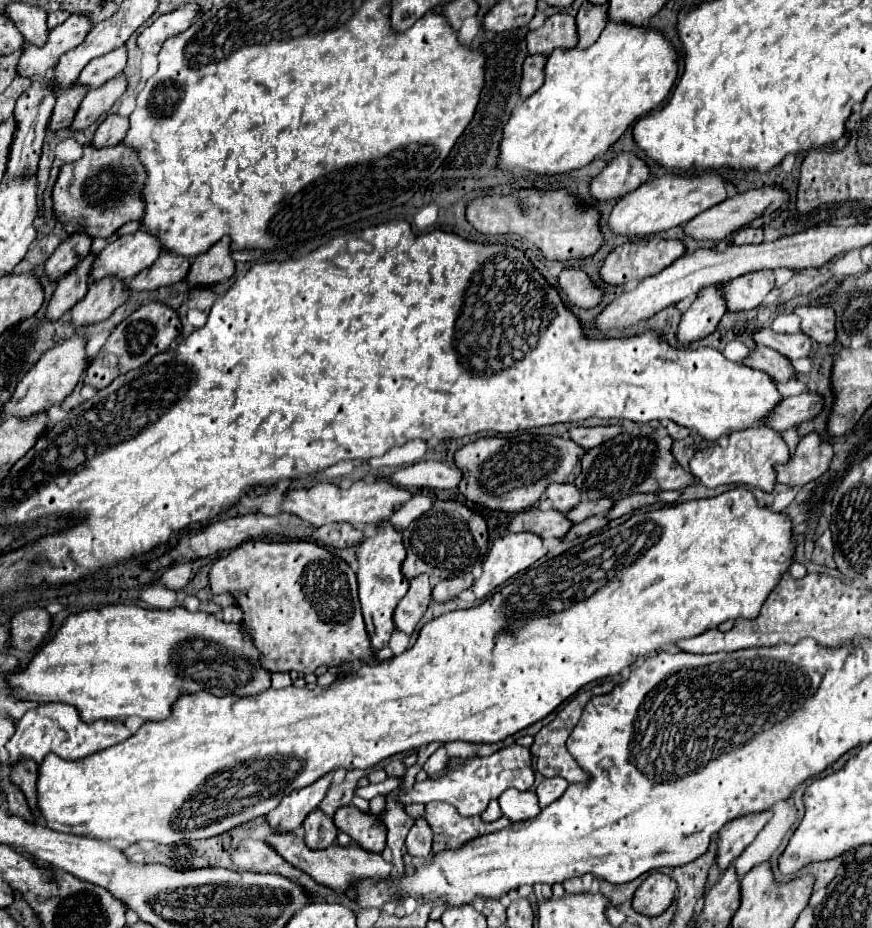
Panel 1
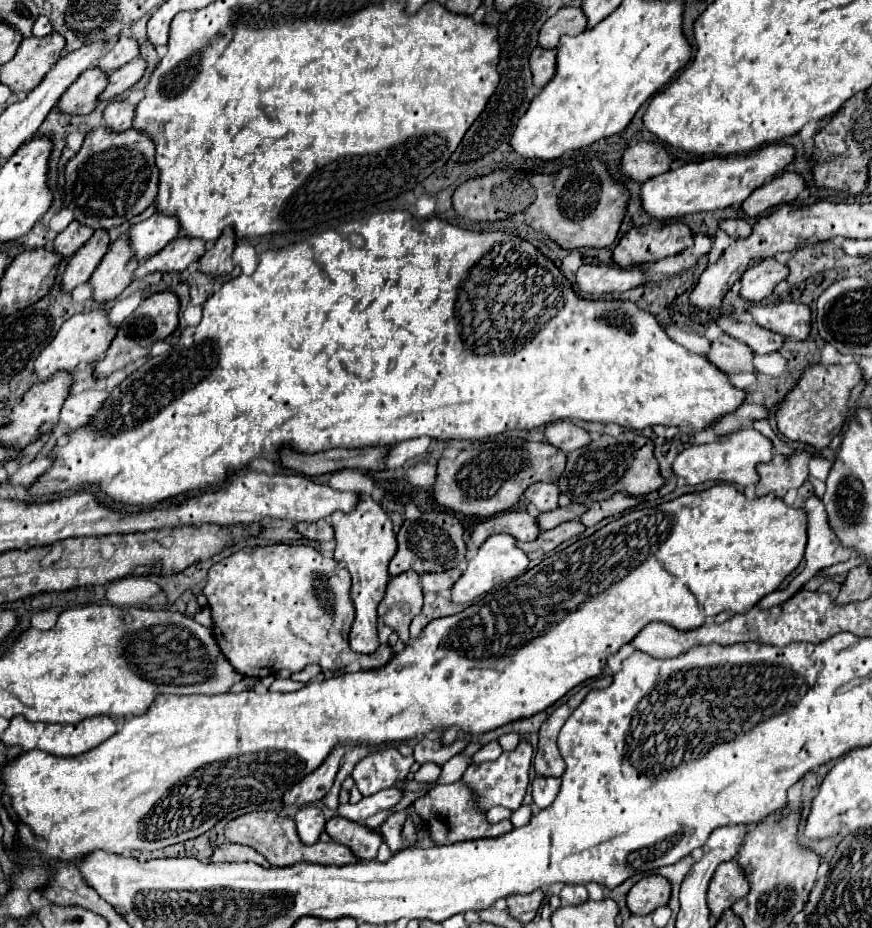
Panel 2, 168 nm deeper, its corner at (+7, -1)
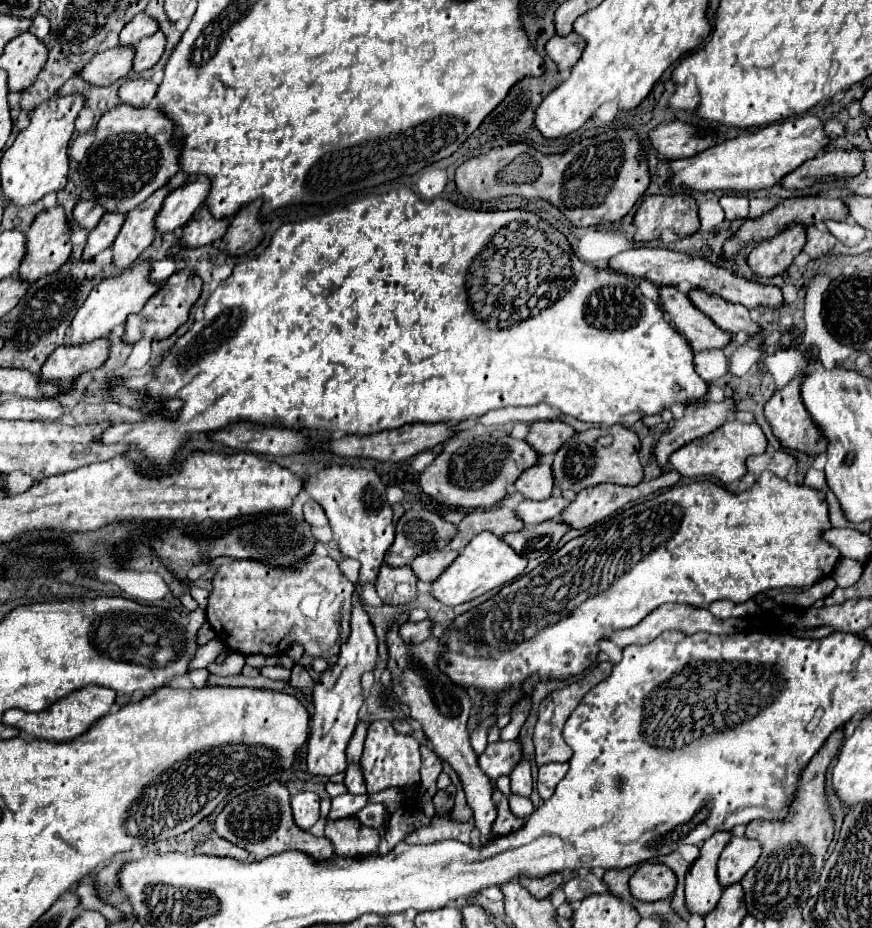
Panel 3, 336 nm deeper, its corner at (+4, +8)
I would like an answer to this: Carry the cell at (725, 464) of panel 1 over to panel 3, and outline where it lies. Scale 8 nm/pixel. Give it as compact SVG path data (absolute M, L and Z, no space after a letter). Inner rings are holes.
M726 421L716 431L690 441L688 445L680 447L674 455L670 455L670 463L682 477L716 477L720 483L730 485L746 475L746 457L764 453L766 437L756 423L740 423L740 421Z

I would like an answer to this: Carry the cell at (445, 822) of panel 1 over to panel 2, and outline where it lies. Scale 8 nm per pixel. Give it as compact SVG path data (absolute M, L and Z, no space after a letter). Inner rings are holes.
M463 782L435 786L433 790L427 792L427 796L415 800L413 808L423 818L425 828L429 828L429 838L431 838L431 844L435 844L435 846L461 842L461 840L473 840L473 838L493 838L493 836L501 836L513 828L513 824L509 820L501 820L499 824L489 824L485 820L485 814L473 806L471 792L467 790L467 786Z

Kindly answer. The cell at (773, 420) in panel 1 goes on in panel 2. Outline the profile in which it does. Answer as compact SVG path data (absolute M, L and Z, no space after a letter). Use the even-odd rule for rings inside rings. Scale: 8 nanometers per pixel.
M743 402L737 412L729 414L729 416L723 416L715 426L713 430L719 432L719 434L731 434L731 432L737 432L741 428L749 428L755 420L763 420L769 416L769 408L765 406L759 406L759 404L749 404L749 402Z

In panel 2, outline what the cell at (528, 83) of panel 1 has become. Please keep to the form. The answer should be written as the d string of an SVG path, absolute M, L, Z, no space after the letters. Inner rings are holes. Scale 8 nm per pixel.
M535 48L529 56L529 66L533 72L533 88L539 92L555 72L555 50Z

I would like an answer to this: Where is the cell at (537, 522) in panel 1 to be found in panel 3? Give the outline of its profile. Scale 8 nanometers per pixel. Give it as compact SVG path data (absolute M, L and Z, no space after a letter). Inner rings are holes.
M492 507L492 509L476 509L472 513L466 513L464 519L456 525L458 533L450 541L450 549L464 549L472 537L476 537L480 531L492 531L494 535L506 535L512 531L520 531L524 523L516 517L512 509L504 507Z

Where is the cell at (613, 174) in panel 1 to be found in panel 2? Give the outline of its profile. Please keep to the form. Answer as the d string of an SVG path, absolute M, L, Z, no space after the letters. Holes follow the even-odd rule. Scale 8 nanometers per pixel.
M639 142L625 150L621 160L621 174L643 184L645 180L663 174L669 170L671 156L665 152L663 146L653 142Z

